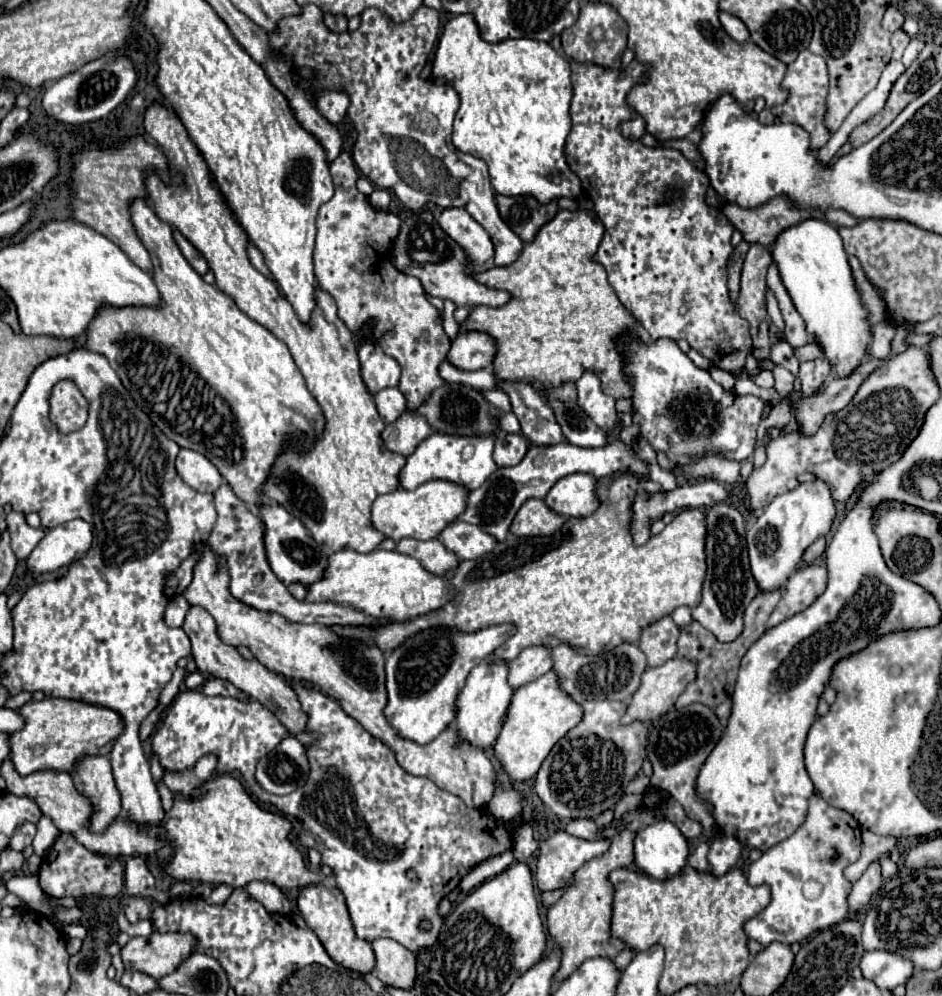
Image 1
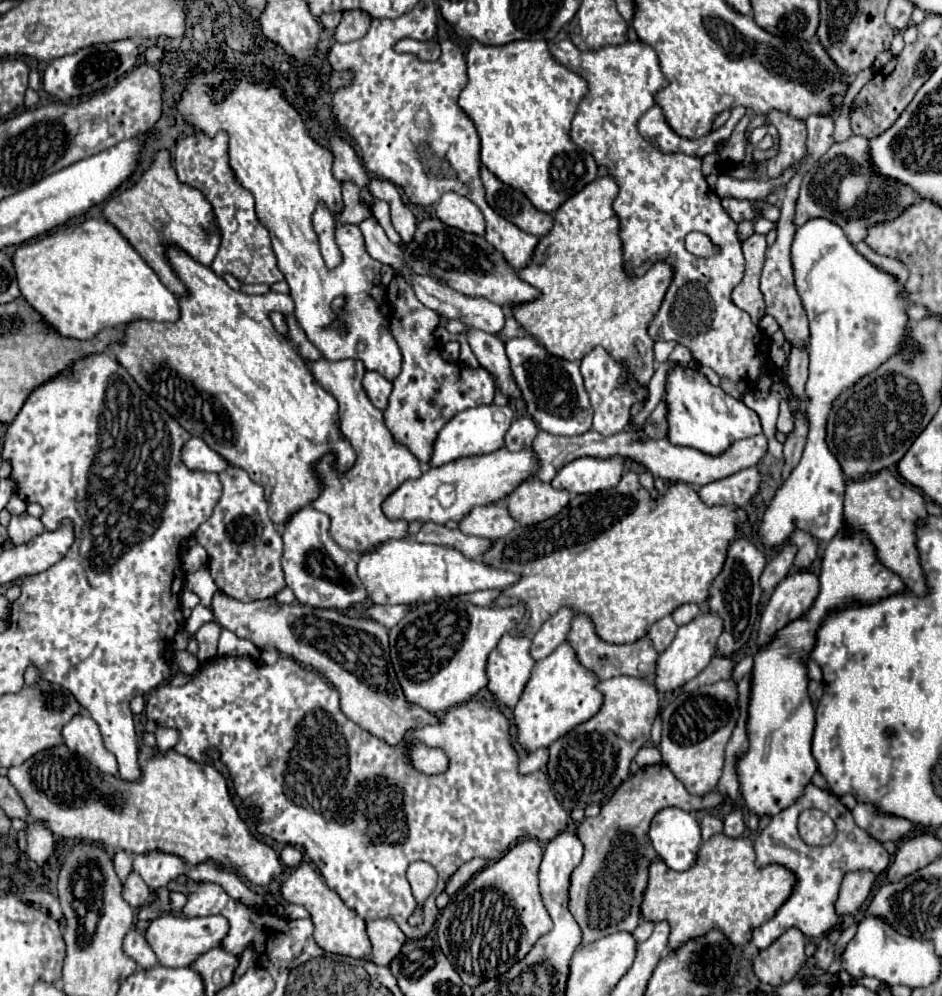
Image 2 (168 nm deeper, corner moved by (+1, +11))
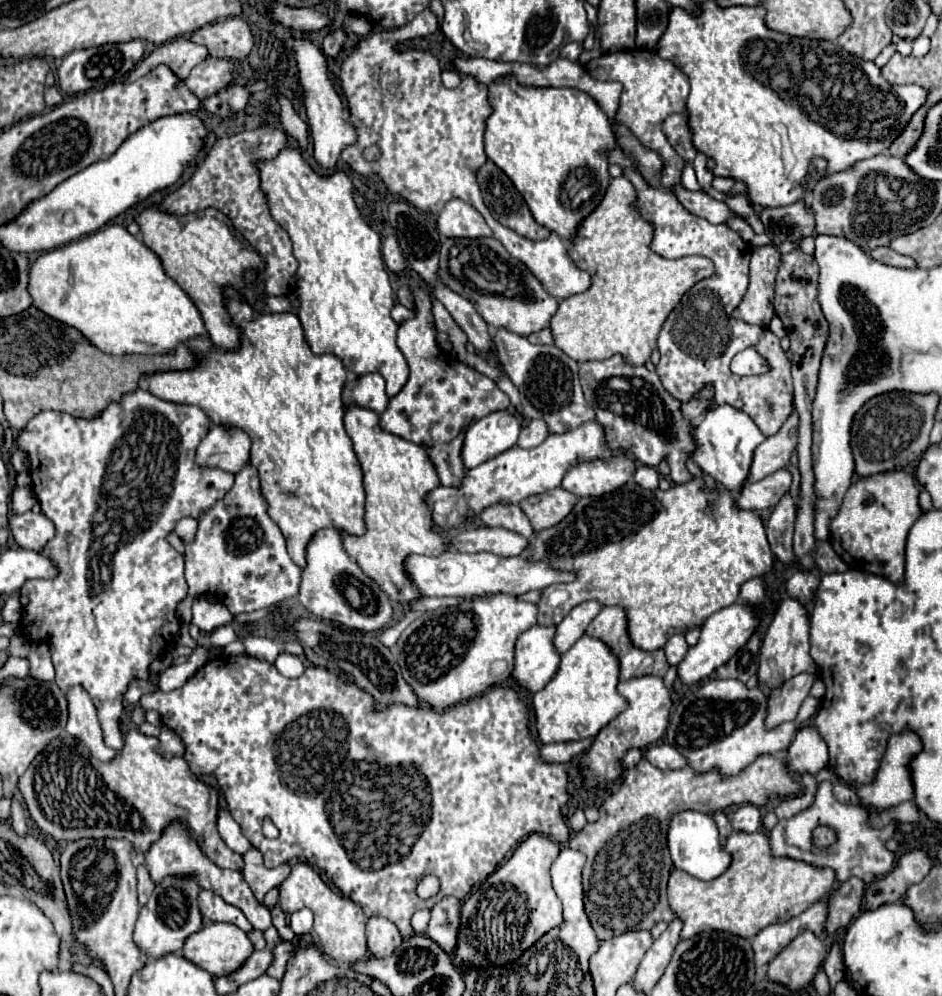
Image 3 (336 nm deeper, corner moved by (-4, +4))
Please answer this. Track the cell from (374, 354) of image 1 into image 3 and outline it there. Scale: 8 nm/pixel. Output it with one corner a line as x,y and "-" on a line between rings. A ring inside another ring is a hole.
293,147
283,149
273,161
261,161
261,163
259,163
259,171
261,171
261,187
263,187
265,193
267,193
267,201
269,201
269,207
271,207
271,215
273,215
273,219
289,233
289,237
291,237
291,241
293,241
293,255
295,255
295,259
299,261
299,271
297,271
297,293
299,293
299,301
301,301
301,307
299,307
299,321
301,321
301,325
303,325
305,341
309,343
311,351
313,351
313,353
333,353
333,355
337,355
337,357
343,361
345,369
347,369
349,373
355,373
355,375
357,375
357,373
373,373
373,371
381,373
383,379
385,379
385,383
387,383
387,387
385,387
385,389
387,389
387,395
389,395
389,397
395,397
395,395
403,389
403,385
407,383
407,379
409,379
409,365
407,365
403,353
399,351
399,347
397,347
397,343
395,343
395,339
397,339
397,323
391,319
391,309
393,309
393,305
395,305
395,295
393,295
393,289
391,289
391,283
389,283
389,273
387,273
385,263
383,263
379,233
367,223
367,219
365,219
363,213
359,211
359,207
357,207
357,203
355,203
355,197
353,197
353,183
351,183
351,179
349,179
345,173
341,173
341,171
337,171
337,173
333,173
333,175
329,175
329,177
317,175
317,173
307,165
307,161
305,161
303,155
301,155
301,149
297,149
297,147
295,147
295,149
293,149

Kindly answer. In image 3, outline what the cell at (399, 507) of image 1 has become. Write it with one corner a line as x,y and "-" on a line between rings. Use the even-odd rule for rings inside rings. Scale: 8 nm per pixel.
593,419
585,421
575,429
567,429
565,433
551,433
541,445
533,449
511,447
505,453
481,463
475,469
469,469
461,487
437,487
435,491
425,497
432,512
433,522
443,527
461,527
467,525
469,513
481,513
481,509
505,501
505,503
519,503
529,495
541,495
561,485
565,473
579,463
597,461
607,455
625,455
633,457
629,449
611,449
605,443
605,429
603,425

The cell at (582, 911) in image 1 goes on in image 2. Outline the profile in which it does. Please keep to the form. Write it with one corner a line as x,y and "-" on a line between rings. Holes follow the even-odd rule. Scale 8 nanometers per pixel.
654,764
640,768
624,780
612,798
594,818
578,824
578,838
584,844
584,858
574,868
568,888
568,910
576,916
582,930
580,946
616,932
632,932
640,922
640,902
648,882
648,864
656,858
652,842
648,842
648,826
656,812
664,808
682,808
700,812
718,806
718,792
692,796
684,784
664,766

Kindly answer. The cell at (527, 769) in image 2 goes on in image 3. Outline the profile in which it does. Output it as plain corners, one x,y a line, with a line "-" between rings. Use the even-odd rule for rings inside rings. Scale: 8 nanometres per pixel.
595,737
579,739
579,741
567,741
567,743
549,743
549,745
541,745
541,757
543,757
543,761
565,763
565,761
571,761
573,757
581,755
587,747
591,747
593,741
595,741

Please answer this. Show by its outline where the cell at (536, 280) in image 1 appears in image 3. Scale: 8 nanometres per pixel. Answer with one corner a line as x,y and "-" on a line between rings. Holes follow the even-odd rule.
627,177
611,179
611,185
601,201
601,205
581,223
575,239
569,245
569,253
573,261
585,269
593,277
593,285
577,295
559,303
555,317
551,319
551,331
555,337
555,345
563,349
577,363
609,359
615,353
623,355
631,365
645,365
655,349
657,335
667,319
667,315
677,307
681,297
699,281
711,277
715,273
715,265
711,259
701,255
681,257
681,259
665,259
651,251
653,225
645,221
639,211
633,207
637,201
637,191

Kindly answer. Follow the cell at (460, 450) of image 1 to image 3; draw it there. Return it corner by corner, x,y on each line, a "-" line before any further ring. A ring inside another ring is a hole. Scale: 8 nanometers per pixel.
507,411
491,413
465,431
463,461
467,469
473,469
499,453
511,449
517,443
521,425
519,419

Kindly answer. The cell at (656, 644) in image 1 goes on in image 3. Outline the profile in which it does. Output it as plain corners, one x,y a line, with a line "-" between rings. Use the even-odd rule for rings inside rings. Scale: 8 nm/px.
673,635
665,645
665,655
667,655
669,665
679,665
683,661
687,649
689,649
689,645
687,645
685,637
683,635

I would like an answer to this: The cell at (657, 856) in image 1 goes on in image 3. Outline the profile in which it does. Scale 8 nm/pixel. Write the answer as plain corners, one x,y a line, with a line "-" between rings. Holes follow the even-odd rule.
683,811
677,817
673,817
667,833
667,845
671,851
671,859
675,863
675,869
681,869
701,881
711,881
719,877
731,865
731,855
723,849
717,823
709,813

